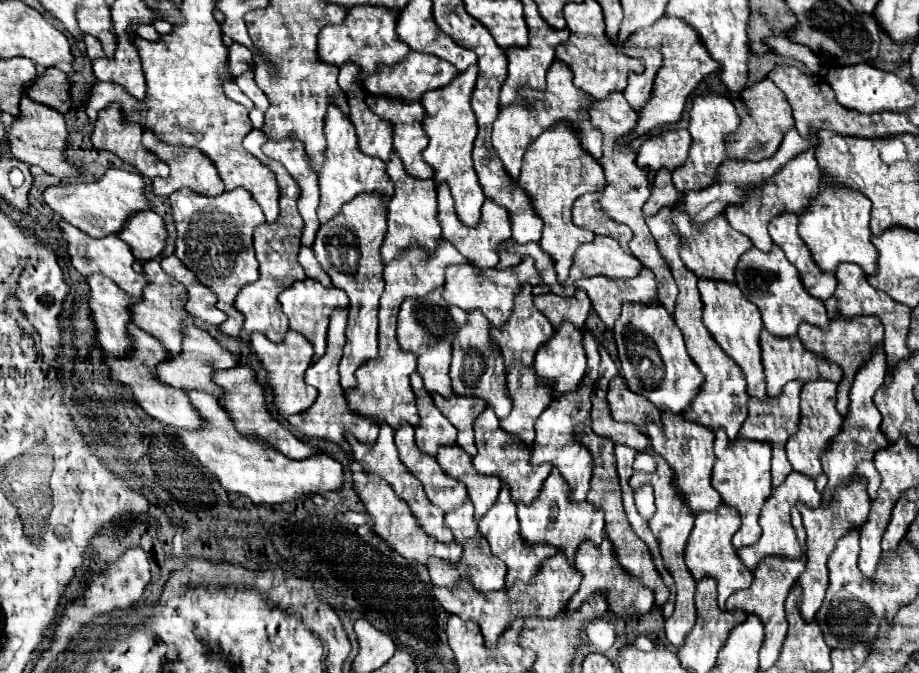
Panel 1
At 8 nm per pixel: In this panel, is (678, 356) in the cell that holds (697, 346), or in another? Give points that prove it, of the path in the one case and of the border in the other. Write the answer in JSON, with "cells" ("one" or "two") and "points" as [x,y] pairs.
{"cells":"two","points":[[673,315],[676,325],[682,332],[688,355],[692,357],[693,362],[696,363],[704,374],[705,379],[700,390]]}

